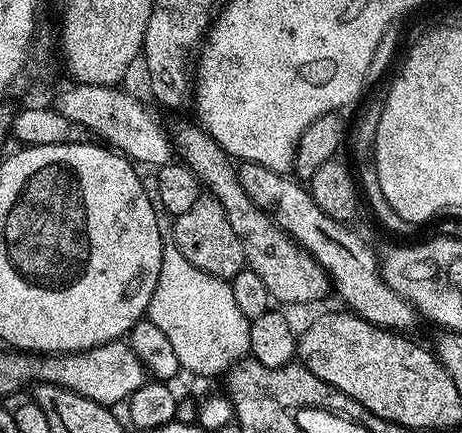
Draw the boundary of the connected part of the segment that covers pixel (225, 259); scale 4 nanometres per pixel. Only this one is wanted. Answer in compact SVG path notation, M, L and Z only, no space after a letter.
M200 192L197 203L185 211L185 215L174 218L175 234L173 240L176 247L201 271L214 277L232 279L245 268L243 244L237 239L237 231L229 224L229 215L225 215L225 207L210 193Z

